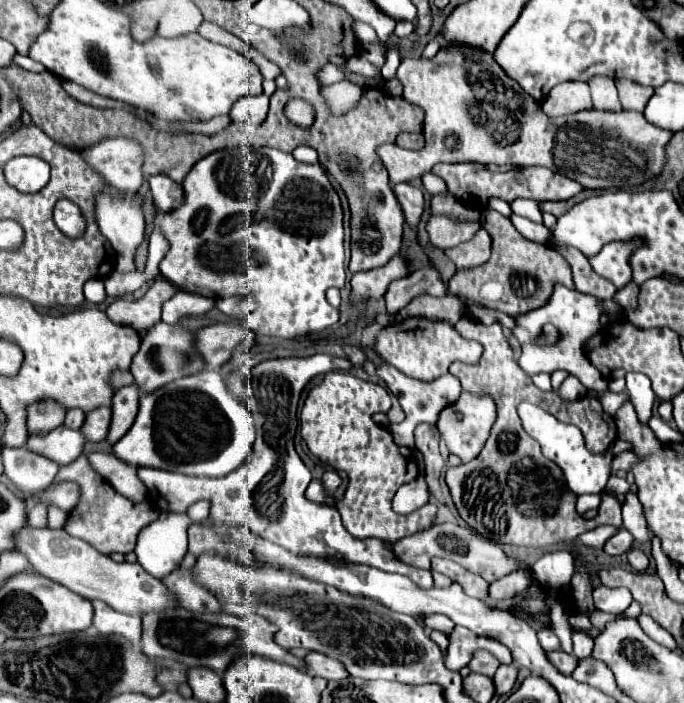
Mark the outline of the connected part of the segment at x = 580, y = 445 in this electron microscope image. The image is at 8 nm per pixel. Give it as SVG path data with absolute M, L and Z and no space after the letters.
M530 402L520 404L518 414L520 414L522 426L526 428L526 432L534 440L538 440L538 444L542 446L542 454L546 454L550 460L560 464L560 468L562 468L562 472L566 476L568 488L572 492L576 492L578 496L580 494L604 492L606 482L610 478L610 462L612 462L612 454L610 452L604 452L604 454L588 452L586 446L584 446L582 434L580 434L580 430L576 426L556 420L552 414L548 414L544 408L540 408L536 404L530 404Z

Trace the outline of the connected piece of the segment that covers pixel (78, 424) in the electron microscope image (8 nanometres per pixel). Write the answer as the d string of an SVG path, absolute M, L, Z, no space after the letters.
M72 408L72 410L68 410L68 414L66 414L64 426L66 426L66 428L82 428L84 420L86 420L86 412L80 410L80 408Z

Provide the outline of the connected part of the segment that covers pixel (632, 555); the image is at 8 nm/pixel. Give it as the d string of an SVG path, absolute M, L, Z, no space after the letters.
M630 550L628 552L628 562L630 562L634 572L646 572L646 568L650 564L648 556L644 552L640 552L640 550Z

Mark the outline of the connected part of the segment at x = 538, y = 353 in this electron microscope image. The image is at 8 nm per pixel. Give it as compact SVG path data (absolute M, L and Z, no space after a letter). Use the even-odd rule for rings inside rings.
M558 284L558 288L554 288L554 296L548 300L546 306L538 308L534 312L528 312L526 316L516 318L516 322L518 322L518 326L514 328L514 334L522 342L522 356L520 356L518 362L522 364L522 368L530 376L534 376L538 372L552 374L554 370L568 370L570 374L578 376L588 390L604 392L608 388L608 380L598 372L598 368L594 368L590 364L588 358L584 358L584 352L582 352L584 342L590 336L594 336L596 332L602 330L598 298L596 296L586 296L584 292L568 290L566 286ZM544 324L552 324L552 326L558 328L560 338L558 338L556 344L536 344L538 338L542 336L542 326Z

